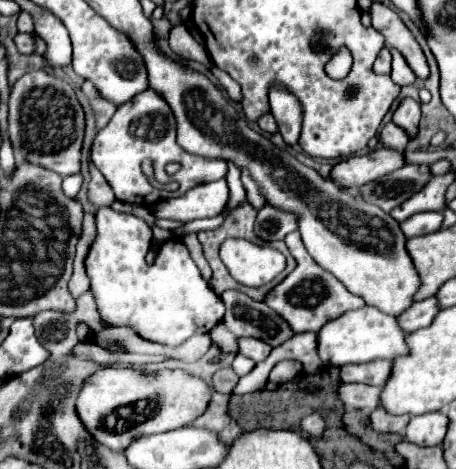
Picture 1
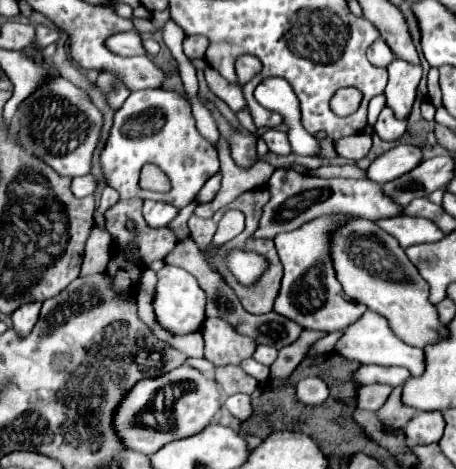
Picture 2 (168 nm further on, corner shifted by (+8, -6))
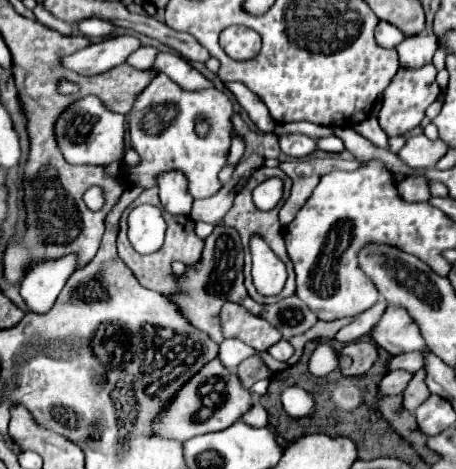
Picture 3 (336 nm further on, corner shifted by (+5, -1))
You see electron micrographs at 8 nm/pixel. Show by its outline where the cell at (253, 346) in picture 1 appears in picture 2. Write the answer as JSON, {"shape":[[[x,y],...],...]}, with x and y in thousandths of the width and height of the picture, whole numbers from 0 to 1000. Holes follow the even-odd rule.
{"shape":[[[566,738],[561,742],[561,755],[557,755],[561,772],[575,772],[575,776],[592,780],[605,763],[610,763],[610,742],[601,742],[601,738]]]}

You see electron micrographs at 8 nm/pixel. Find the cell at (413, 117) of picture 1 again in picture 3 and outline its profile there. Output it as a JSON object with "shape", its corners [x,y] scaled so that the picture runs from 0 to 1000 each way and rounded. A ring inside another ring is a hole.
{"shape":[[[919,75],[919,79],[893,79],[884,92],[875,92],[875,134],[879,143],[893,139],[897,147],[919,147],[919,139],[941,139],[950,126],[950,113],[958,104],[954,75]]]}

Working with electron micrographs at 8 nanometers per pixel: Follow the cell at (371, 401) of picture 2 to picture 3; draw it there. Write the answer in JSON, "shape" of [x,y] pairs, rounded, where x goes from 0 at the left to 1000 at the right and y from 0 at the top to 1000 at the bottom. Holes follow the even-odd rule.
{"shape":[[[853,791],[831,812],[831,838],[836,842],[879,842],[884,829],[893,825],[897,808],[901,808],[901,795],[893,795],[893,791]]]}

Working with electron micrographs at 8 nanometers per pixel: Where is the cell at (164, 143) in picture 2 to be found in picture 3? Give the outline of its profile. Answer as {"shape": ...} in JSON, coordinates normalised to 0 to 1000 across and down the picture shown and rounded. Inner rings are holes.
{"shape":[[[340,160],[331,181],[305,198],[283,241],[287,318],[305,326],[309,343],[296,356],[279,356],[279,382],[287,394],[322,403],[344,394],[344,369],[401,365],[423,424],[471,416],[485,403],[476,369],[493,356],[507,309],[507,245],[511,228],[489,194],[471,186],[406,194],[393,190],[393,181],[384,181],[366,160]],[[436,254],[458,262],[458,284],[445,292],[428,279]]]}

